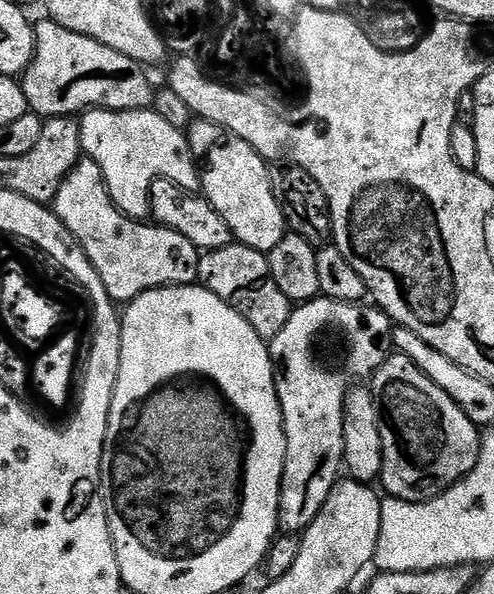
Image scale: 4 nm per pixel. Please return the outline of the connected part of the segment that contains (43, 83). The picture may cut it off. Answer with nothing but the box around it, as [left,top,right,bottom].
[20,18,156,118]

